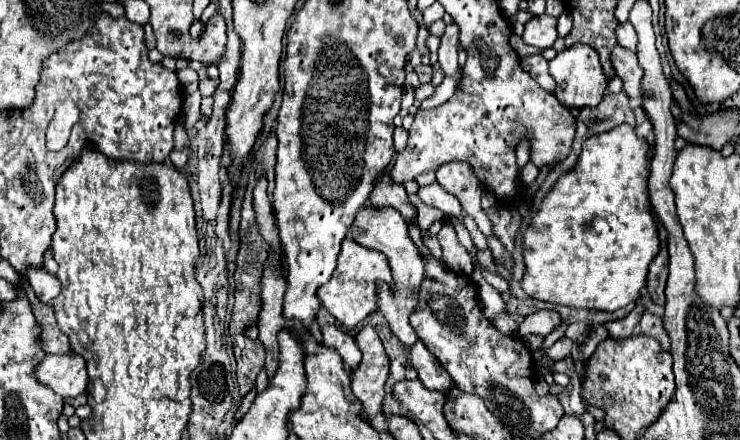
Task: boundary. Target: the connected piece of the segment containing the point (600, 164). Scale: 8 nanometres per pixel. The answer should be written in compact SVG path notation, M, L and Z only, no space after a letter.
M619 125L611 131L589 137L583 143L575 167L557 179L523 233L521 245L525 275L521 287L529 297L575 309L597 309L609 313L641 297L639 291L647 283L647 267L659 251L659 237L655 237L655 221L647 193L647 149L647 141L637 137L635 129L629 125Z

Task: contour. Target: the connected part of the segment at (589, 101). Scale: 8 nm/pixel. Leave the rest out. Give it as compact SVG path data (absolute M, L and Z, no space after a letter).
M573 45L567 47L565 51L557 53L555 59L549 61L549 73L555 79L555 97L569 109L581 109L581 107L595 107L605 95L607 87L607 77L603 77L599 55L593 47L589 45Z

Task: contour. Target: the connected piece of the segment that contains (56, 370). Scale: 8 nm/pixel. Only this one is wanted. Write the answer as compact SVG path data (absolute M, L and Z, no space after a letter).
M79 355L43 357L43 361L35 367L35 377L39 383L49 385L63 399L81 395L89 385L85 361Z

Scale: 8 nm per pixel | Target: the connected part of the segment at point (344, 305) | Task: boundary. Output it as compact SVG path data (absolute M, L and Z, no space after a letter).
M345 237L341 243L341 253L337 267L331 275L331 281L319 287L317 297L321 305L339 319L347 329L353 329L357 323L361 323L367 315L371 315L377 309L377 293L375 293L375 281L387 281L391 283L391 267L387 265L387 259L379 251L371 251L367 247L359 247L351 237Z

